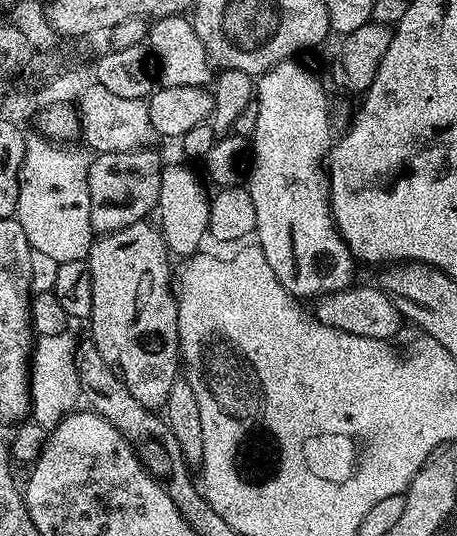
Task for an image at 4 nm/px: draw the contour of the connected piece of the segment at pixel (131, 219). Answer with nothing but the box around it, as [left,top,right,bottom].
[89,147,163,233]

